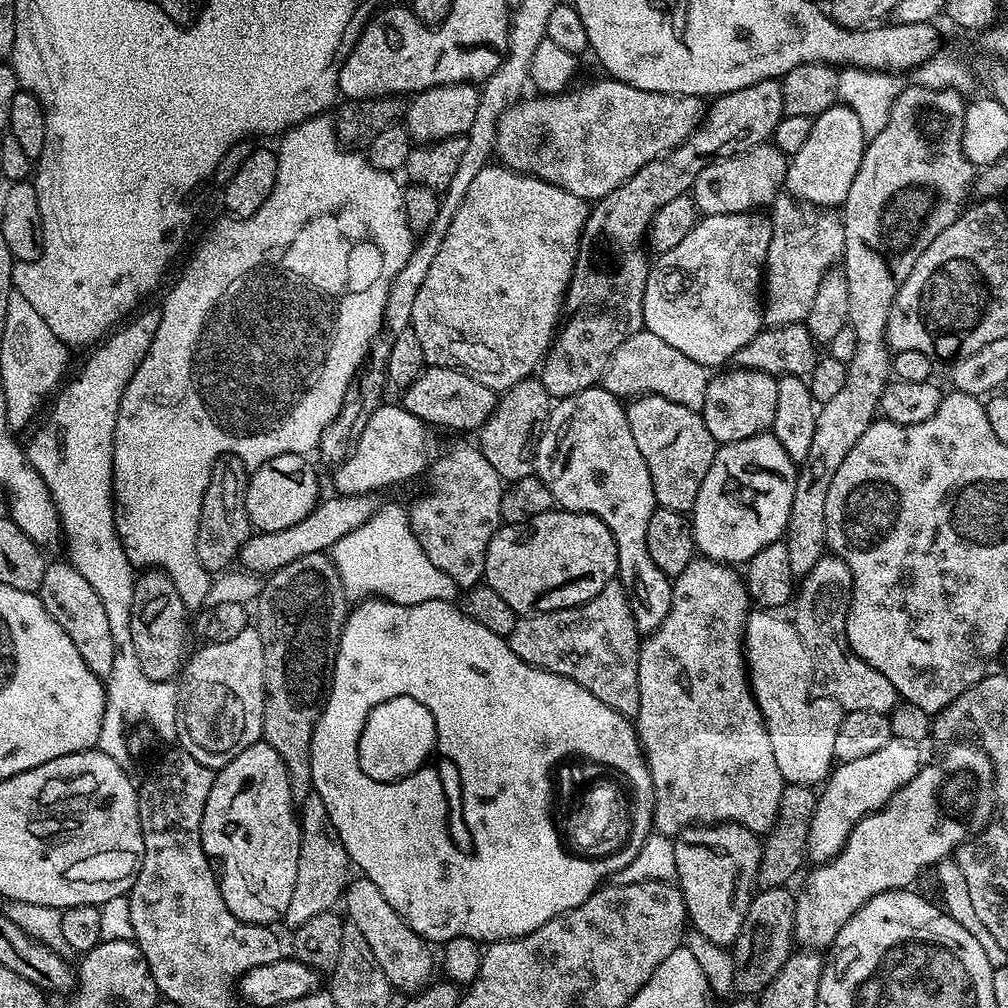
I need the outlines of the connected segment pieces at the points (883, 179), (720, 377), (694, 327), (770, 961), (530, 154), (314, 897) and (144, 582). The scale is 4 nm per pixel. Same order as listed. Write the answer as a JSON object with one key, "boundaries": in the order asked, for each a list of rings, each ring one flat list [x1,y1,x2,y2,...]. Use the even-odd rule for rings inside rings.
{"boundaries":[[[920,84,905,86,899,95,896,96,896,101,890,110,890,118,886,122,886,126,882,126,880,133,871,137,865,143,864,153,862,154,862,166,858,166,858,174,854,174,854,183,850,186,850,194,846,194,846,202,842,206,842,219,844,221,844,258,842,261,842,271,846,282,850,286,850,314,848,315,848,323,852,325,854,334,858,338,858,350,854,350,854,358,850,358,848,377,846,378,846,382,842,382,842,390,838,390,838,394,834,394,834,398,830,398,830,402,819,405,816,414,818,426,814,426,814,439,810,445,810,454,806,454,806,458,803,464,799,465,796,474,794,502,790,506,790,518,788,519,788,530,786,533,786,543,790,550,790,570,793,577,804,577,826,555,826,545,824,542,824,535,826,534,826,494,830,494,830,482,834,482,834,474,838,474,838,466,842,466,842,461,846,458,846,454,850,454,850,450,854,450,854,442,858,442,858,438,862,438,862,434,866,434,866,430,872,425,873,420,877,419,882,390,890,383,890,373,893,371,893,357,890,355,890,349,884,335,886,334,886,322,888,321,888,315,892,309,894,298,898,294,902,282,906,282,910,270,914,270,914,262,918,262,918,258,922,258,926,246,930,246,930,242,934,242,934,238,938,238,938,234,942,234,942,230,946,230,946,226,950,226,960,217,961,212,964,211,966,205,969,203,968,192,970,196,976,183,978,168,968,160,966,154,963,152,963,120,966,100,960,96,963,95,955,88,923,88]],[[735,366,717,371,709,379,702,415,706,430,714,434,717,445,742,442,742,438,754,438,754,434,762,434,771,429,778,399,776,381,777,377,765,372]],[[760,210,697,219,694,230,690,230,678,246,659,253,649,267,644,295,644,328,709,370,727,365,732,356,762,330,762,277,768,263,771,233,771,219]],[[787,887,760,888,753,895,746,918,742,922,742,930,737,936,732,952,732,961,736,967,736,973,732,979,735,991,741,996,759,997,761,990,770,982,774,982,774,974,786,966,794,951,794,910,796,909,796,896,788,893]],[[603,79,581,92,536,94,533,100,524,98,513,104,500,115,496,127,495,159,505,168,536,176,539,180,557,184,578,198,595,202,625,184,642,170,642,166,673,152,704,119,706,104,701,97,638,90,638,86,630,86,621,80]],[[315,790,299,805,298,819,301,831,298,878,294,878,294,898,290,898,290,906,286,906,283,918,283,923,289,924,289,929,292,930,302,926,302,922,310,922,314,914,335,909,341,903,344,890,350,883,350,861,346,846,342,838,338,838,336,827,326,814,326,806,322,806,322,798,318,798]],[[144,570,136,577,134,586,134,602,130,606,130,634,134,638,134,651,138,654,138,662,142,666,142,674,151,680,172,680,181,671,186,660,184,647,190,640,190,610,178,598,178,590,174,590,174,582,165,572]]]}

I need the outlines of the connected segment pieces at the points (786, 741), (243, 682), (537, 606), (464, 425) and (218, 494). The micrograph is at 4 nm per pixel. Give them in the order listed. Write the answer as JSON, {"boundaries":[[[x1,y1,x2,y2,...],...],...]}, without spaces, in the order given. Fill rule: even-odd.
{"boundaries":[[[752,610,748,613,748,621,744,627,744,658,748,665,748,678,752,685,752,692,756,696,756,705,760,708,760,713,764,719,766,730,770,734,770,746,774,750,774,759,778,762,778,770,782,770,782,778,785,784,807,784,809,786,820,786,828,779,829,772,834,767,836,755,834,754,834,738,838,734,838,726,842,719,842,709,839,704,835,704,833,700,828,699,827,695,812,696,812,680,814,684,814,673,812,671,812,659,806,650,806,646,802,642,802,638,798,638,798,630,795,623,791,619,788,620,784,614,777,614,772,610]],[[249,626,230,642,205,644,187,657,178,676,178,714,176,715,176,740,186,754,198,758,202,766,218,770,230,762,246,746,261,743,264,734,264,647,260,632]],[[553,510,538,514,527,524,504,524,496,531,486,550,483,583,490,585,506,601,506,606,518,614,531,614,582,606,617,576,618,546,606,522,585,512]],[[425,367,414,382,403,389,402,406,414,418,429,426,453,428,456,432,475,433,486,422,488,415,496,409,497,393,490,386,478,382,476,377,458,368]],[[219,456,214,462,210,482,202,498,200,525,198,526,198,562,206,571,219,574,233,567,239,557,240,547,253,531,246,514,246,490,250,472,236,456]]]}

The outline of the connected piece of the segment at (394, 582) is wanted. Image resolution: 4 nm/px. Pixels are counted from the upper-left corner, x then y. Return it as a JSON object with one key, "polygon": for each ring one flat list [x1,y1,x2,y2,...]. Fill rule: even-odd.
{"polygon":[[396,504,377,507,362,522,362,526,350,530,350,534,346,534,330,549,330,555,344,592,353,601,379,598,395,604,421,604,457,599,455,582,446,578,446,574,442,574,442,570,438,570,438,566,426,558,426,550,418,546,418,538,410,526,407,511]]}

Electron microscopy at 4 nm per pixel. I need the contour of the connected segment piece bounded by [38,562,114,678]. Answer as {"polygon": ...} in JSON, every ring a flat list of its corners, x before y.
{"polygon":[[61,562,61,564,48,564,46,574,42,574,42,586,38,593,42,606,46,606,46,614,70,634,70,642,78,654,82,654,82,662,98,677,110,674,114,662,114,638,110,634,110,621,106,618,106,609,102,606,102,598,94,591,94,586,78,574,74,565]]}

